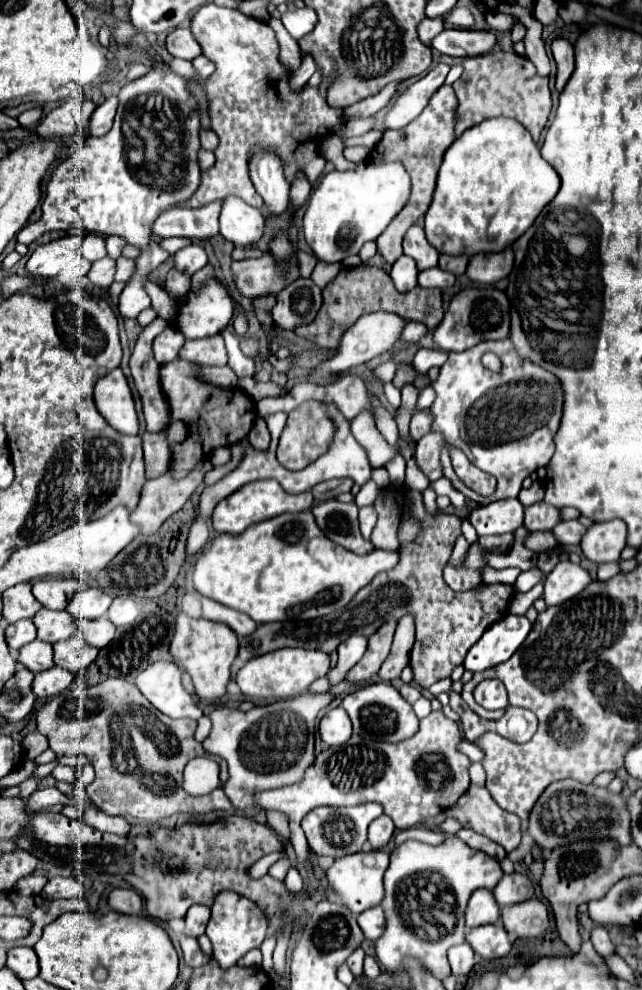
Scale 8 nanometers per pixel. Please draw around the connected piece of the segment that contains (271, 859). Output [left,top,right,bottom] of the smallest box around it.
[249,850,288,879]

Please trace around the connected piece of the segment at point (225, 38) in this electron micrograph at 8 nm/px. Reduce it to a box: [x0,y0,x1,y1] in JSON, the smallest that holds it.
[179,3,383,207]

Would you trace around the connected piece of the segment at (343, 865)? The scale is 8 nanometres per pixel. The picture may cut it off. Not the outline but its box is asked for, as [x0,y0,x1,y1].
[327,849,389,915]

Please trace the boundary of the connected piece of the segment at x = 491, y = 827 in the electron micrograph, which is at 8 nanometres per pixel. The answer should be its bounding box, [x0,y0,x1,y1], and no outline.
[447,787,521,853]

